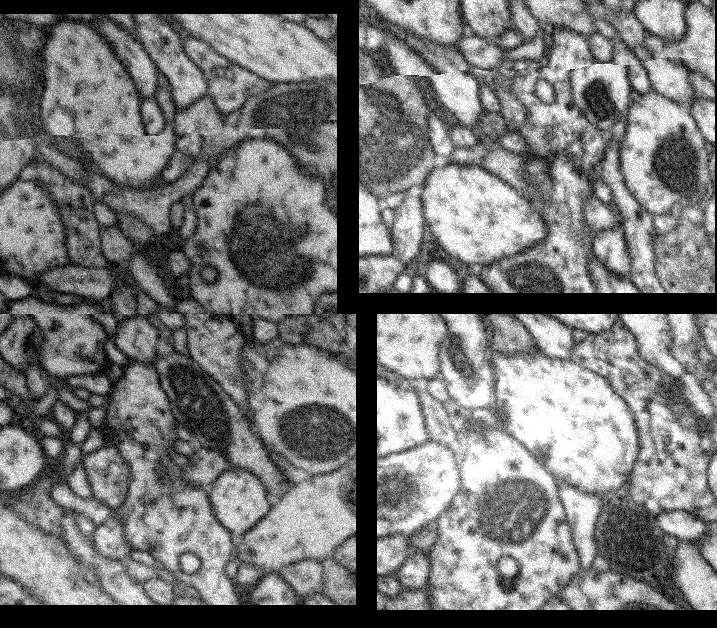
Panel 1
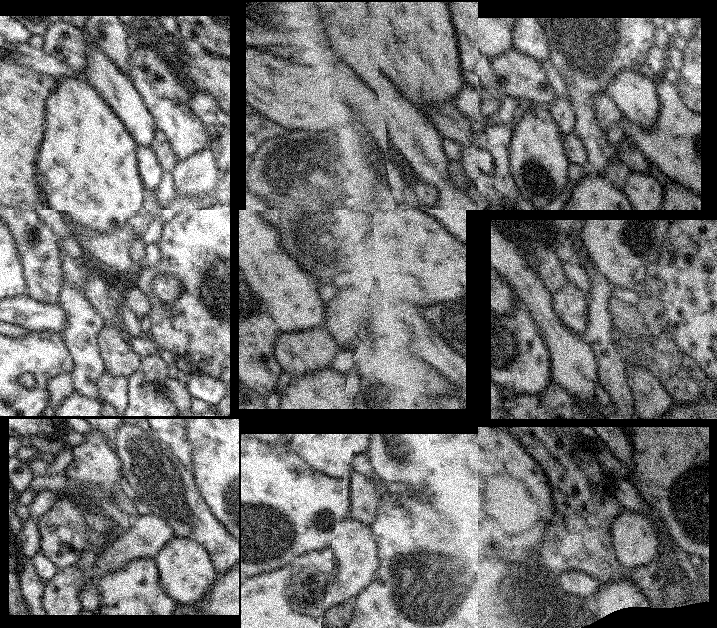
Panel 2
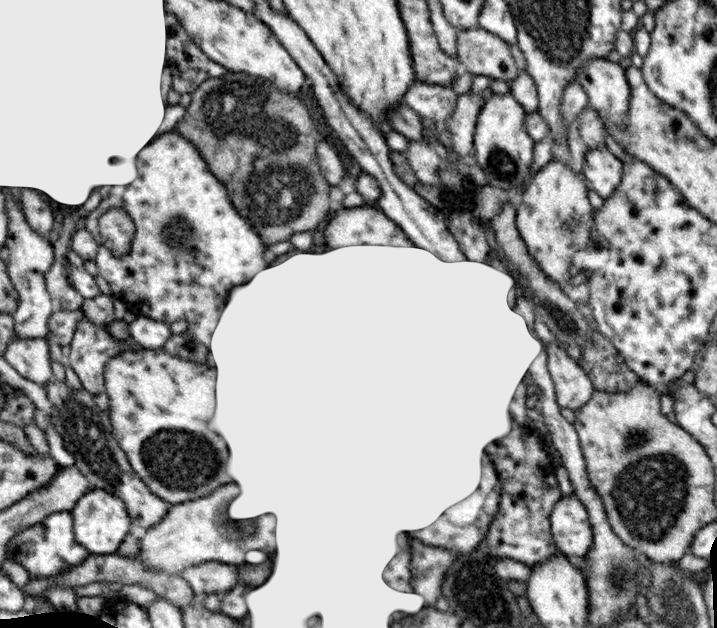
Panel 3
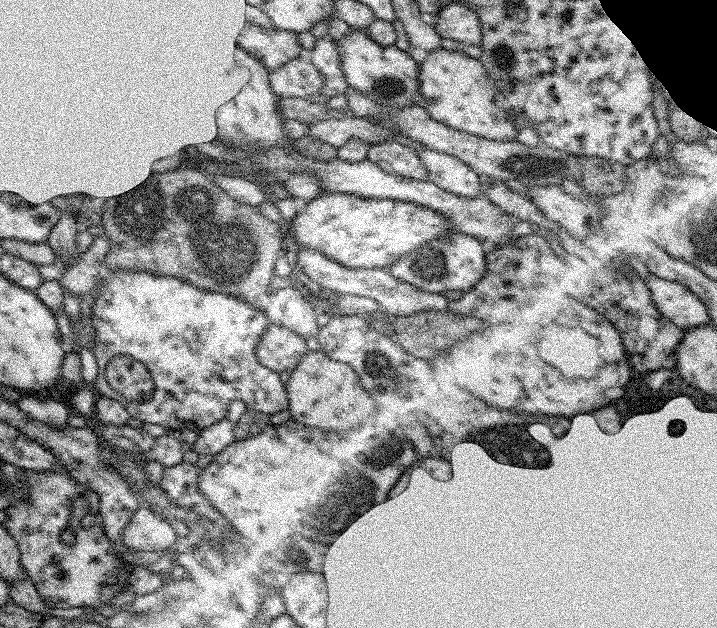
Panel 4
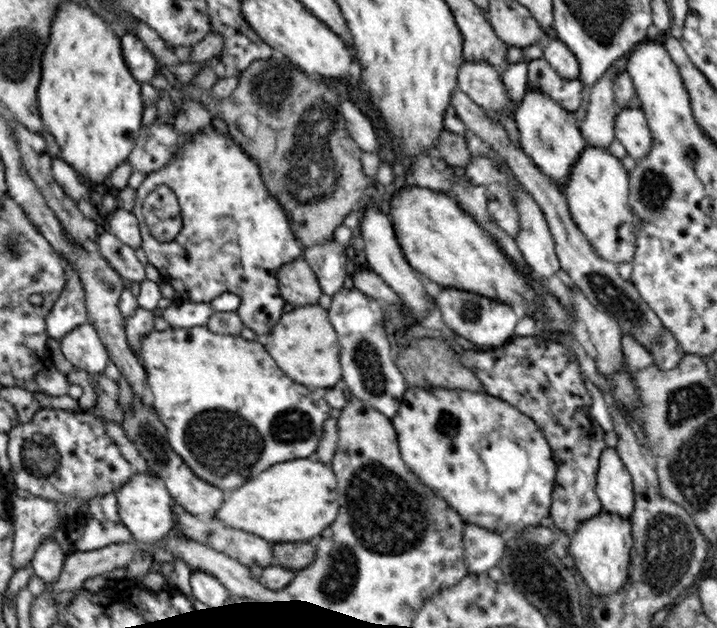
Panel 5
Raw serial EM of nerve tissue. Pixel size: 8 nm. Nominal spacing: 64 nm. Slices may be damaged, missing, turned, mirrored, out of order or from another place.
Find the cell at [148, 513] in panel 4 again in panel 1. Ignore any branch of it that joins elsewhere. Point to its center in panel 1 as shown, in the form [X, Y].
[137, 338]

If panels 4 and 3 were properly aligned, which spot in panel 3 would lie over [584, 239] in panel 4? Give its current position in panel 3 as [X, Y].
[559, 407]

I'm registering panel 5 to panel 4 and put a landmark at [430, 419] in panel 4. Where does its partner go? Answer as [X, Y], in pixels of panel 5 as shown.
[350, 433]

